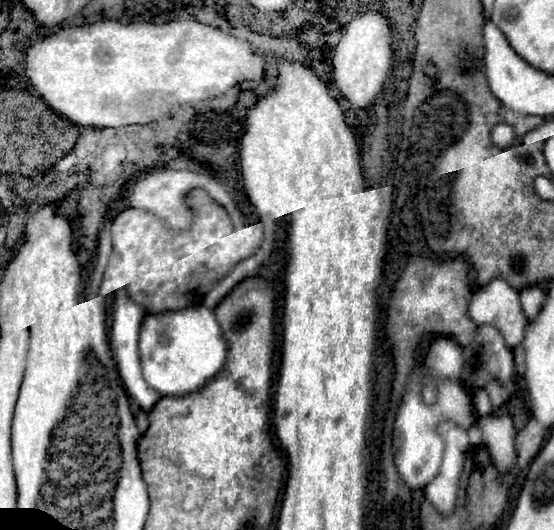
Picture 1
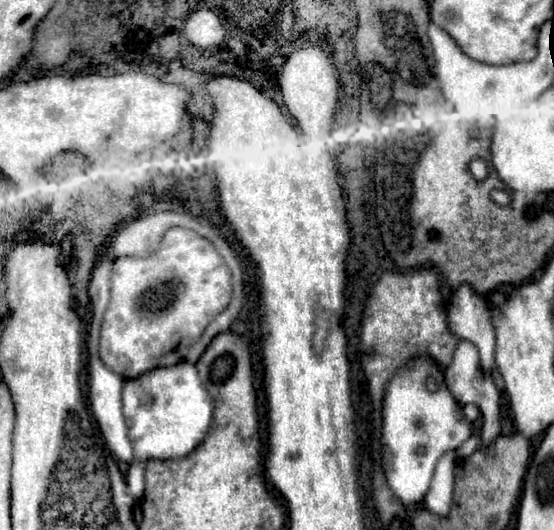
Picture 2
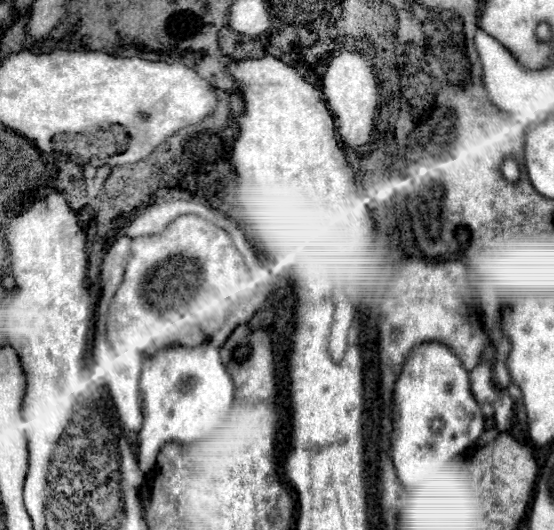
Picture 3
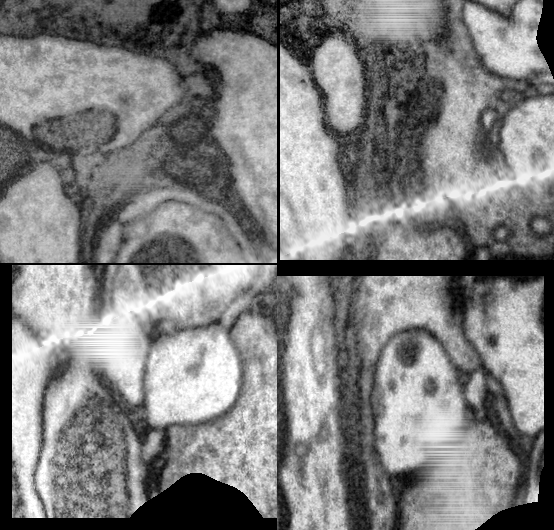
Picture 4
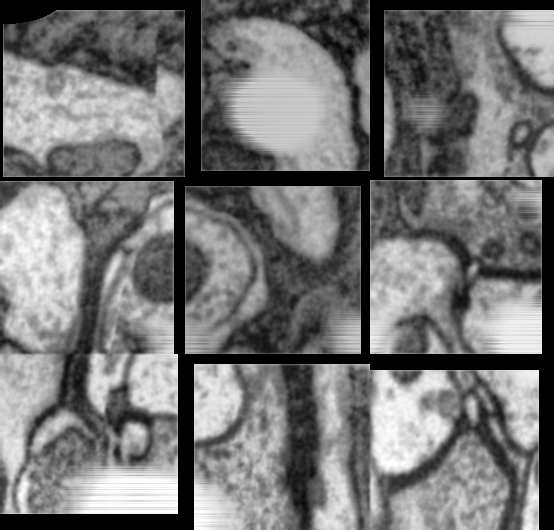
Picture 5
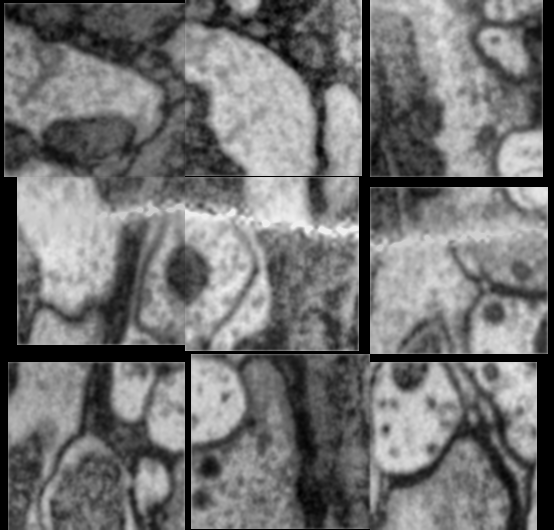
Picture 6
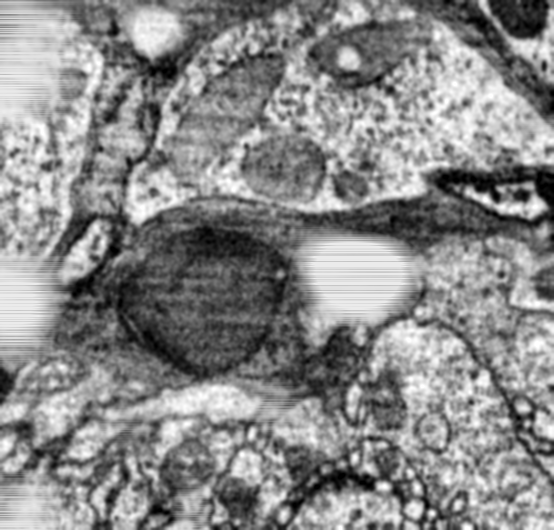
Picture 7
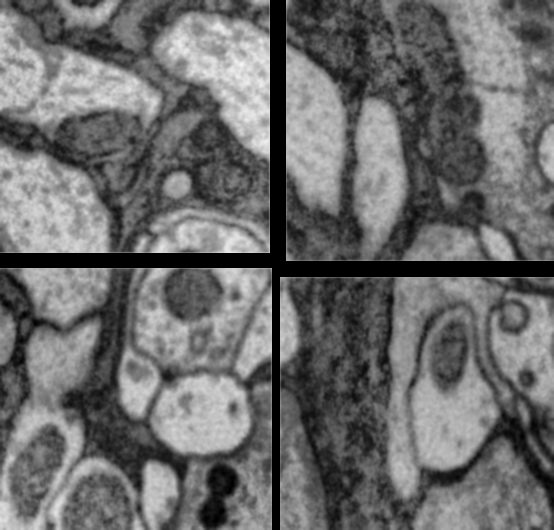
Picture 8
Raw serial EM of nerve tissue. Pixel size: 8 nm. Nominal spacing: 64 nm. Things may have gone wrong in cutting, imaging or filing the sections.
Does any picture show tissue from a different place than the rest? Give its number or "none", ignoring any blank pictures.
7

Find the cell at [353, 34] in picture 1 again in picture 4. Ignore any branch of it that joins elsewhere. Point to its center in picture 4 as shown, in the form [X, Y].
[339, 74]

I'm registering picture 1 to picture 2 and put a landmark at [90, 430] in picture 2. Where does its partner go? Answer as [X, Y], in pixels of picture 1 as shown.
[105, 362]

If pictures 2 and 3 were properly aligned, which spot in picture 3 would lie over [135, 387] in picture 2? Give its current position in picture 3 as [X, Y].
[152, 362]

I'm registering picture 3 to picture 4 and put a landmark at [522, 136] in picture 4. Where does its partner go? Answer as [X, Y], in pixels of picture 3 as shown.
[545, 157]

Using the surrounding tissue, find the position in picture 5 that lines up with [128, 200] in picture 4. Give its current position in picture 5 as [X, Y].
[132, 228]

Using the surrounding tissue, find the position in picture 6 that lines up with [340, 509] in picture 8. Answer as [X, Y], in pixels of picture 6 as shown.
[322, 492]

